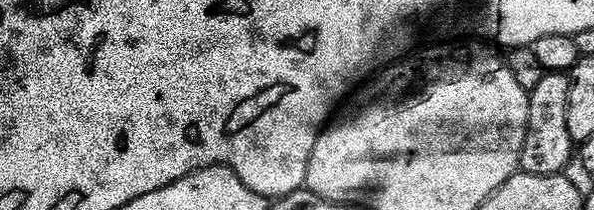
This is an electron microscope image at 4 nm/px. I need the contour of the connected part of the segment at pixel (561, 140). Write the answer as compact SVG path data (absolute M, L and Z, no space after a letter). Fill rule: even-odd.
M548 71L541 81L527 92L527 120L525 141L521 141L519 170L538 175L557 175L565 169L577 144L569 137L570 78L562 71Z

